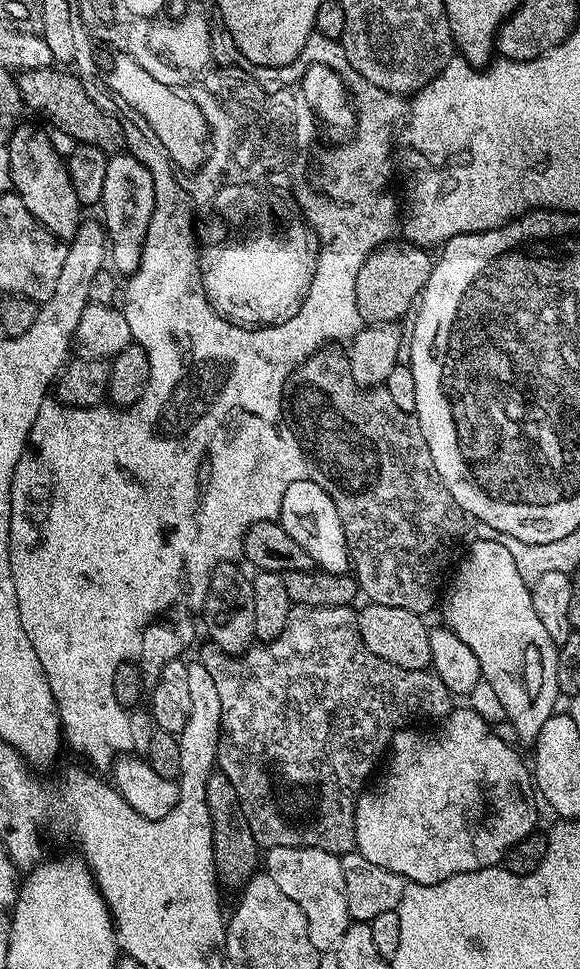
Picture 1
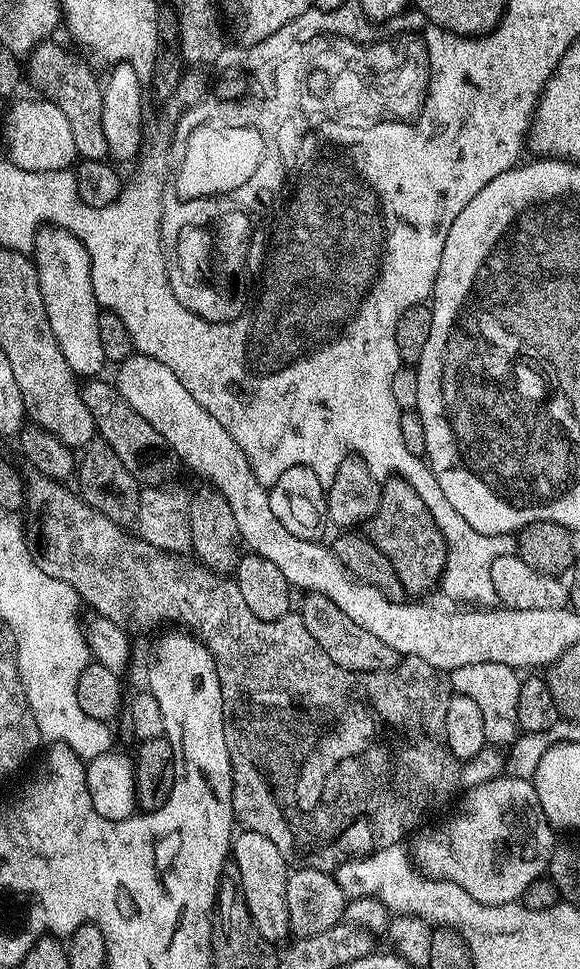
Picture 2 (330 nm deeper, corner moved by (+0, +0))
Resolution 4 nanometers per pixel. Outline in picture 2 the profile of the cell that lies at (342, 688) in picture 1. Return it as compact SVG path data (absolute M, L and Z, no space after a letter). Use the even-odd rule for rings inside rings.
M33 471L32 477L26 480L26 505L28 504L28 520L26 516L26 539L32 559L42 570L42 574L50 574L50 578L58 578L58 582L66 582L85 605L92 607L91 611L97 616L110 618L114 623L132 628L156 628L163 620L169 620L172 626L183 626L190 630L191 635L201 640L210 650L218 670L218 682L222 690L224 703L224 733L226 734L226 750L230 754L230 783L232 786L232 814L235 823L245 832L262 834L270 838L282 858L293 869L313 868L329 874L336 869L355 861L355 856L367 857L369 854L391 844L399 844L405 838L408 827L416 824L427 812L440 808L452 796L456 788L456 775L461 765L456 755L450 750L446 738L446 706L450 695L450 684L447 679L430 662L422 662L422 658L413 656L403 657L390 670L377 672L351 672L338 666L314 642L310 630L306 630L306 622L298 614L289 614L277 620L259 620L250 614L250 606L242 599L242 590L238 590L235 579L219 572L211 572L209 568L199 563L187 564L184 558L161 548L150 546L141 540L139 535L127 536L121 525L106 518L98 510L81 500L75 491L72 492L63 483L43 476L41 472Z

